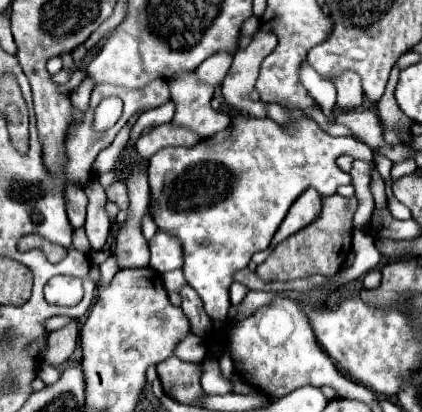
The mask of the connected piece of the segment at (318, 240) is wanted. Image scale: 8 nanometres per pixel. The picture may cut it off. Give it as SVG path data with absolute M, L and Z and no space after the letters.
M332 194L332 196L322 196L322 210L318 214L318 218L308 224L306 228L302 228L300 232L296 232L294 236L282 240L272 254L256 268L256 274L264 280L264 282L276 282L276 280L296 280L296 278L306 278L310 274L336 274L344 262L346 256L352 250L352 216L358 208L358 200L356 196L352 198L344 198L340 194Z

